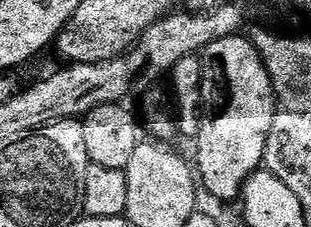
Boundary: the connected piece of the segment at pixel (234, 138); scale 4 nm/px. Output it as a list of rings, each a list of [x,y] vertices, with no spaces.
[[[236,35],[217,39],[209,43],[209,47],[201,54],[203,63],[203,125],[194,142],[197,177],[203,185],[219,201],[240,200],[243,184],[263,165],[265,147],[269,139],[269,131],[275,118],[275,92],[269,79],[269,71],[261,59],[261,55],[253,47],[246,36]]]

